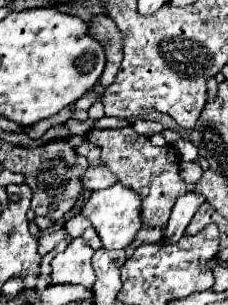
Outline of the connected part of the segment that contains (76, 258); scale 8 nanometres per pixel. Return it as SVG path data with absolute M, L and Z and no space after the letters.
M84 238L70 240L66 250L52 258L52 284L92 286L96 278L90 264L92 254L94 250L84 242Z

